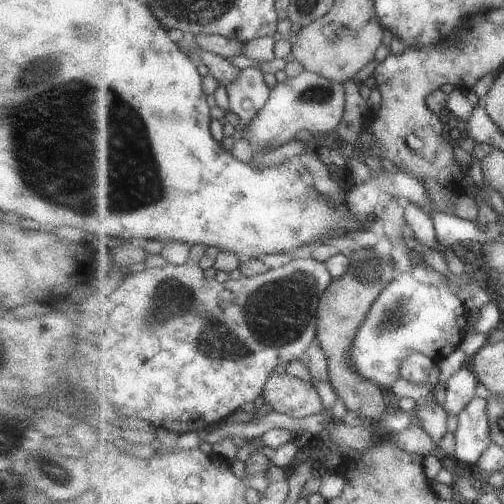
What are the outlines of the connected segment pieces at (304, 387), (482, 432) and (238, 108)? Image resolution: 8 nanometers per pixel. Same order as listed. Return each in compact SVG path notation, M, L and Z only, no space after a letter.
M274 373L267 382L263 399L278 411L297 419L305 419L327 411L320 392L311 381L307 381L290 373L285 375Z
M474 398L459 414L459 425L454 433L454 456L473 468L478 466L484 453L494 444L488 409L488 399Z
M260 67L242 69L239 77L226 86L230 108L241 116L242 125L248 126L269 103L272 89Z

